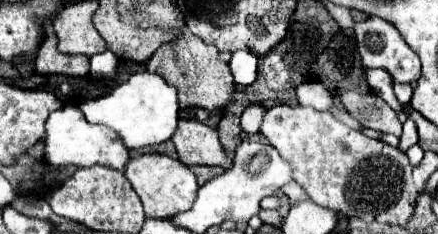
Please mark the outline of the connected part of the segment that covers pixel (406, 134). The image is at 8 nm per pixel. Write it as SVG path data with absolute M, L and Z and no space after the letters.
M407 117L407 121L403 123L403 135L401 135L399 149L405 153L413 143L417 143L417 127L415 123L413 123L413 119Z

